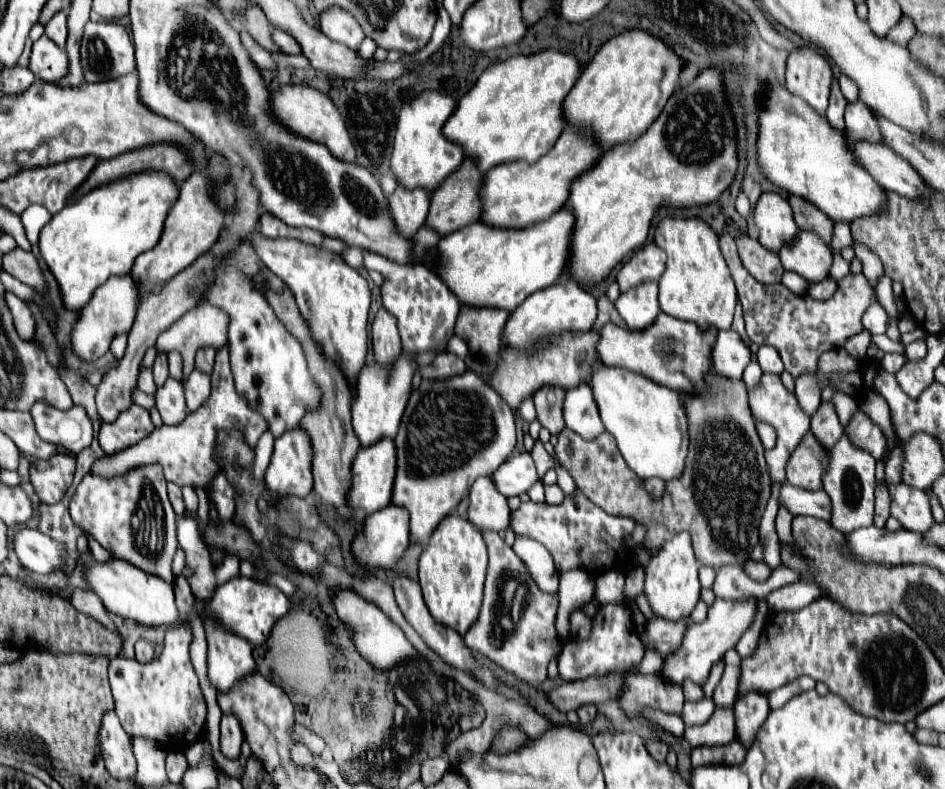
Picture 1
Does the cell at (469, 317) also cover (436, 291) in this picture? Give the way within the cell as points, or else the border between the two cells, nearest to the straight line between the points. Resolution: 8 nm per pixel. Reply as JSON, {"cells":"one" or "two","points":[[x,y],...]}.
{"cells":"two","points":[[455,335],[455,324],[457,323],[457,318],[459,317],[460,308]]}

